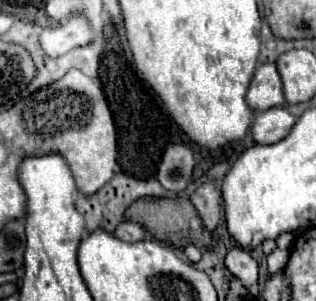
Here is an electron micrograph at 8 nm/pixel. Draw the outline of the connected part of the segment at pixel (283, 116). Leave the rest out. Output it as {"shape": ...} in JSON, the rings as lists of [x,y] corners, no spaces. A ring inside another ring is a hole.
{"shape":[[[271,107],[267,111],[257,113],[251,133],[255,143],[269,145],[281,141],[291,131],[293,123],[295,123],[295,115],[287,107]]]}

